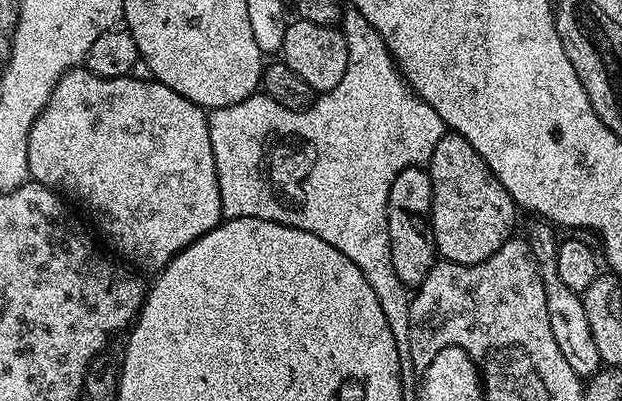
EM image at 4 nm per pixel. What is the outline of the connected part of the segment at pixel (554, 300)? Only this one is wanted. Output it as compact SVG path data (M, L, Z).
M534 221L528 234L528 242L538 262L538 268L544 281L544 289L548 297L548 323L552 325L552 335L556 337L556 345L560 345L560 353L564 353L564 361L572 365L572 373L585 381L597 374L603 366L600 349L596 349L596 341L592 341L592 325L588 325L588 313L583 296L577 291L568 289L564 281L556 273L556 253L559 240L554 239L555 228L545 221Z

